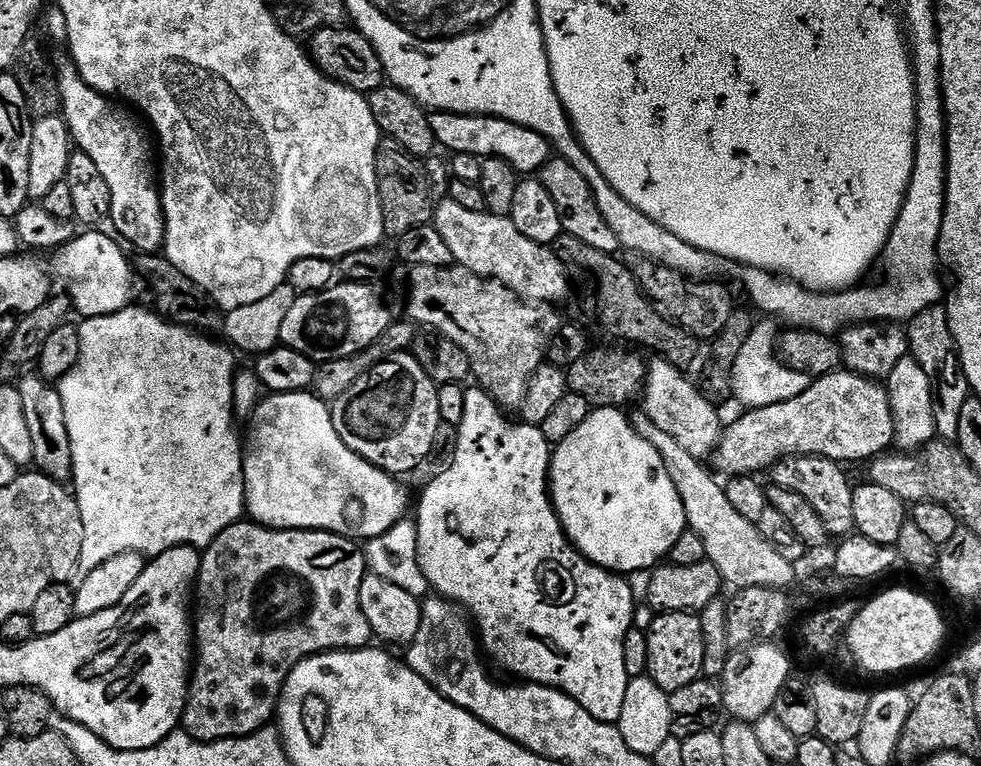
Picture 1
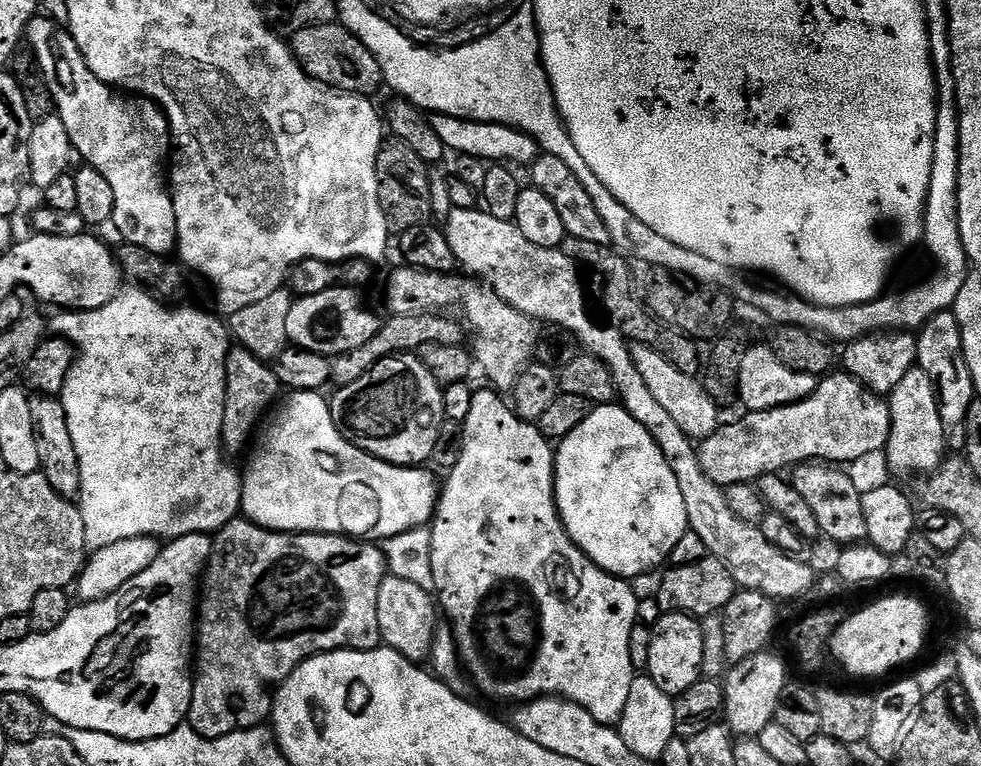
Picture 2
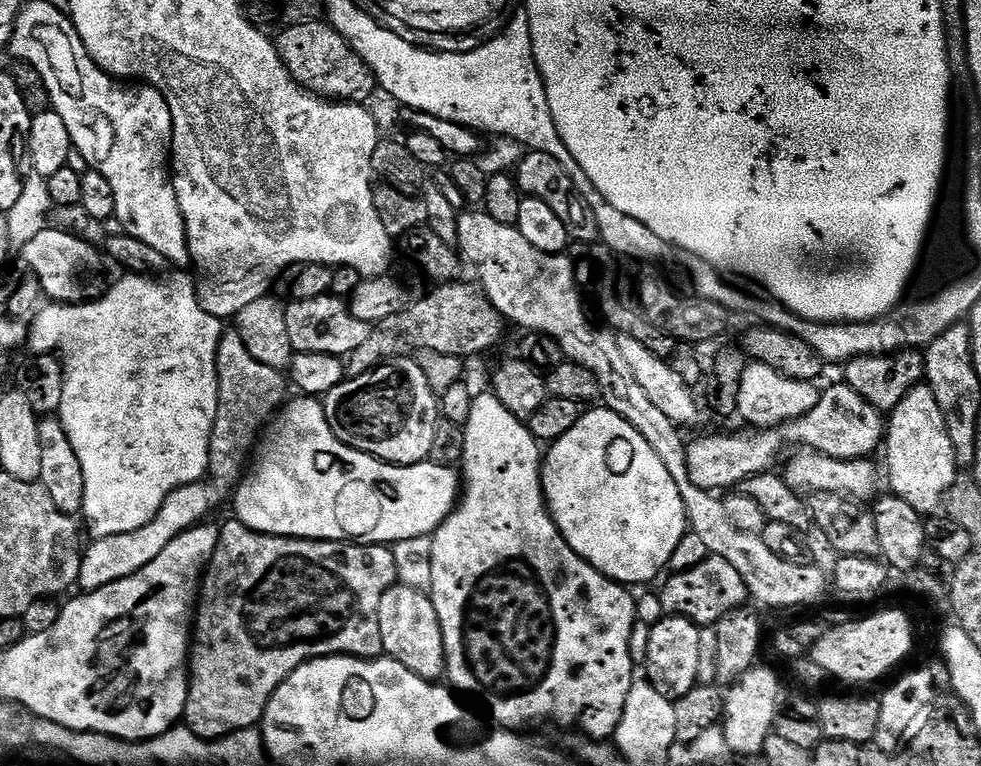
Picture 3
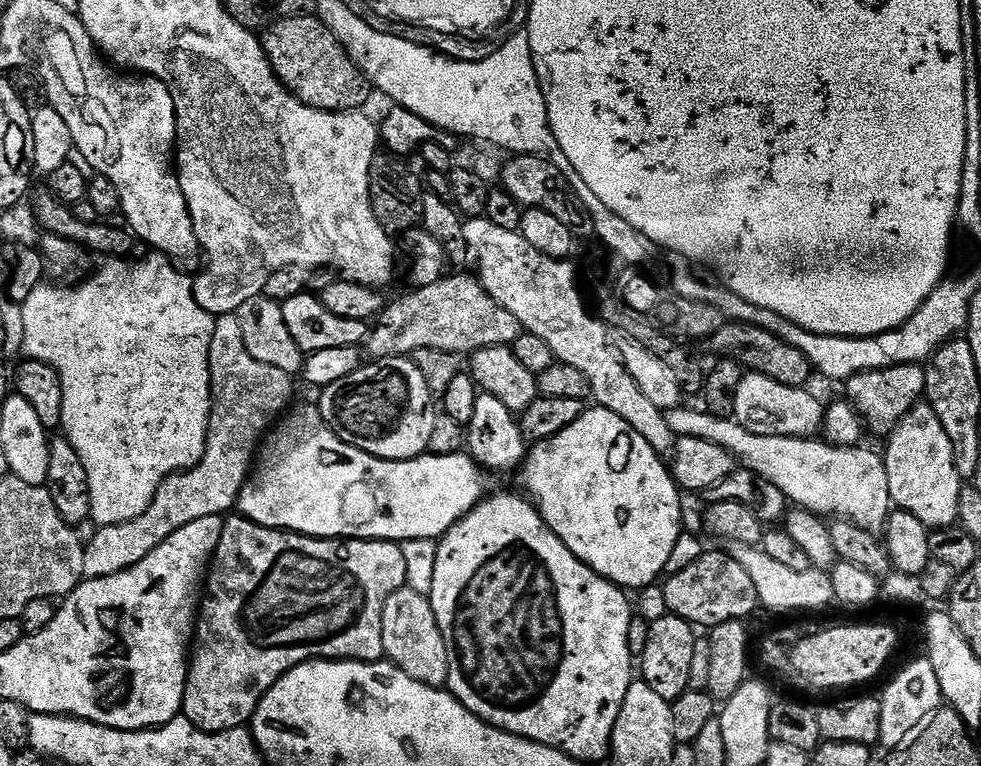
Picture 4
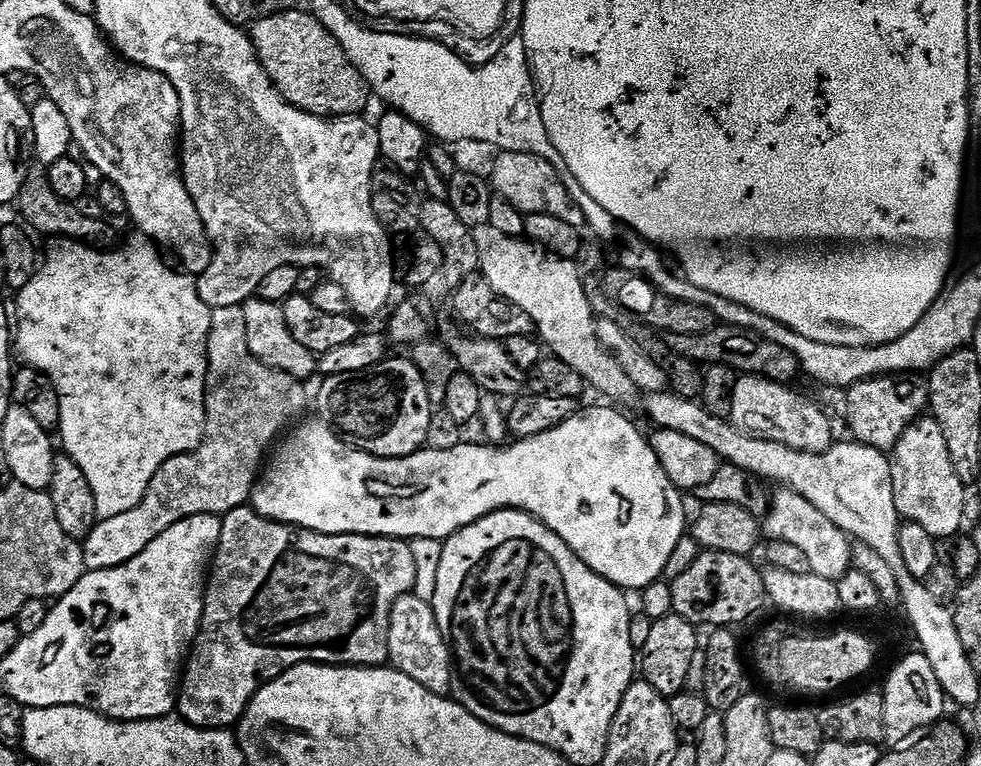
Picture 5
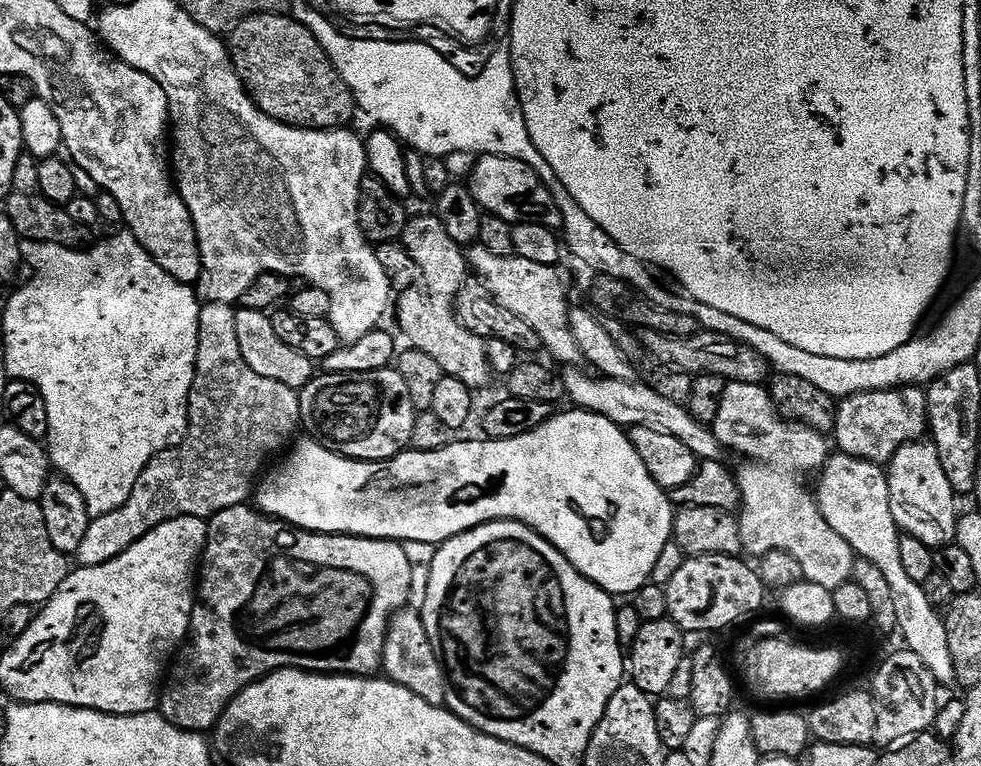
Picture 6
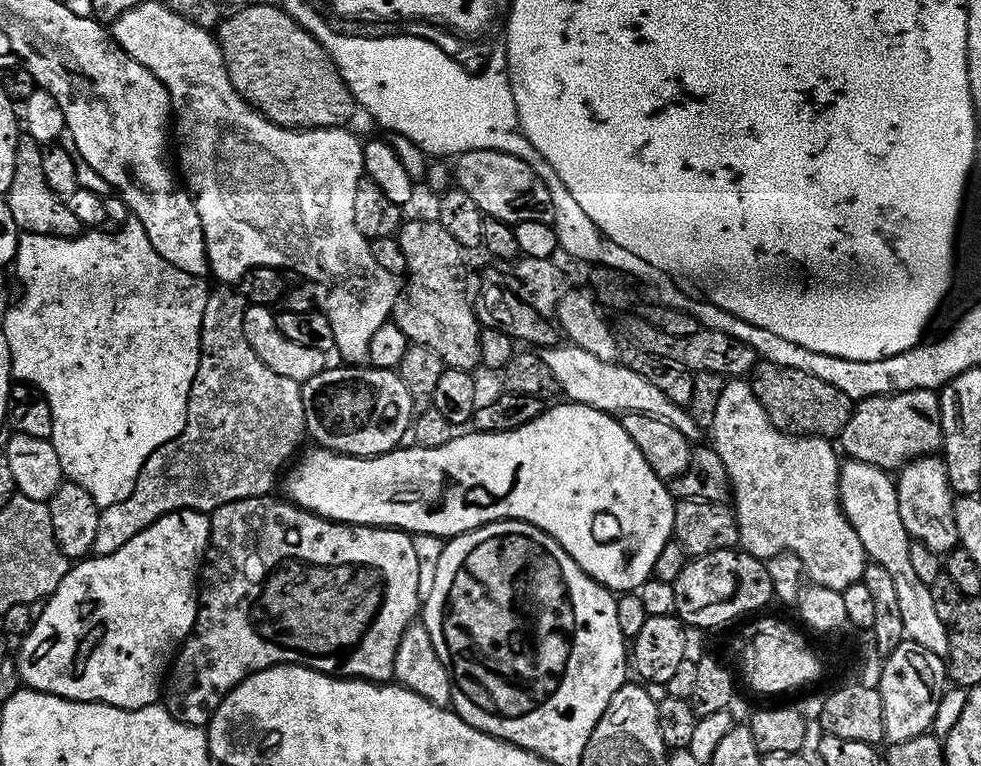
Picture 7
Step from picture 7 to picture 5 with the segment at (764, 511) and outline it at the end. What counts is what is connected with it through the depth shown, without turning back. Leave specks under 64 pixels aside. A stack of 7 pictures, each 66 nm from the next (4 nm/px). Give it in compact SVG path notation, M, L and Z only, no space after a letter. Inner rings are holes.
M744 374L737 379L732 395L733 428L741 430L760 430L756 428L780 428L778 439L787 448L799 448L806 453L824 452L834 443L832 424L828 416L812 400L799 396L786 384L776 384L772 380L763 380L760 376ZM791 490L777 492L780 493L771 497L768 515L762 520L763 535L769 541L781 540L798 546L798 550L806 554L808 568L815 576L835 581L842 579L852 568L854 544L847 531L834 526L834 522L830 522L830 518L826 518L822 510L810 506L810 502L806 502L806 498L802 498L798 493Z

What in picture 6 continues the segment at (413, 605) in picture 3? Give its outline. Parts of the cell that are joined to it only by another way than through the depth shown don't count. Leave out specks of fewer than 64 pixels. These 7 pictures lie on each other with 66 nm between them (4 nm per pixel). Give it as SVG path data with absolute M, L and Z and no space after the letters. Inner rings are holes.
M412 606L405 607L393 617L392 626L388 631L388 642L386 647L384 647L383 671L386 673L387 679L392 680L396 684L401 684L423 700L431 704L447 705L450 695L450 681L441 649L434 639L433 629L432 632L428 629L427 622L412 609Z

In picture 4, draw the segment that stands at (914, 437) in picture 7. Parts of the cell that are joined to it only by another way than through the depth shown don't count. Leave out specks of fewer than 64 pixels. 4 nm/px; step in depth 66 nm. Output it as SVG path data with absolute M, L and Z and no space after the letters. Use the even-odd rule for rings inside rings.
M899 364L882 370L870 370L846 381L847 399L860 411L869 433L877 432L882 438L887 437L906 418L916 404L921 403L927 393L926 378L928 373L924 364Z

